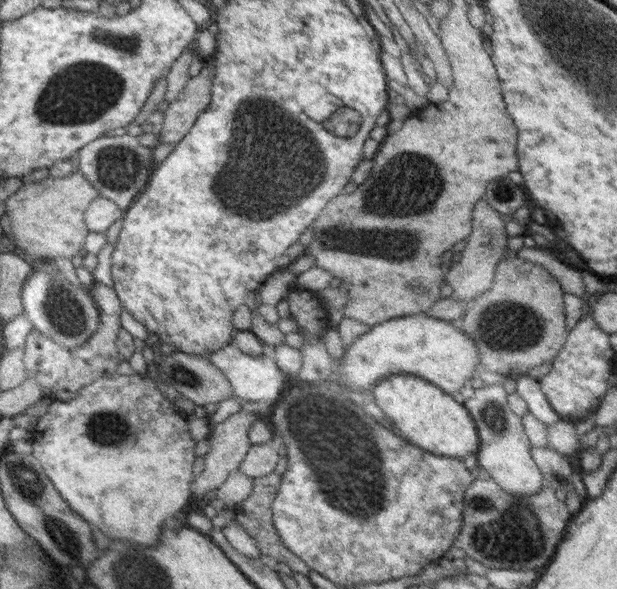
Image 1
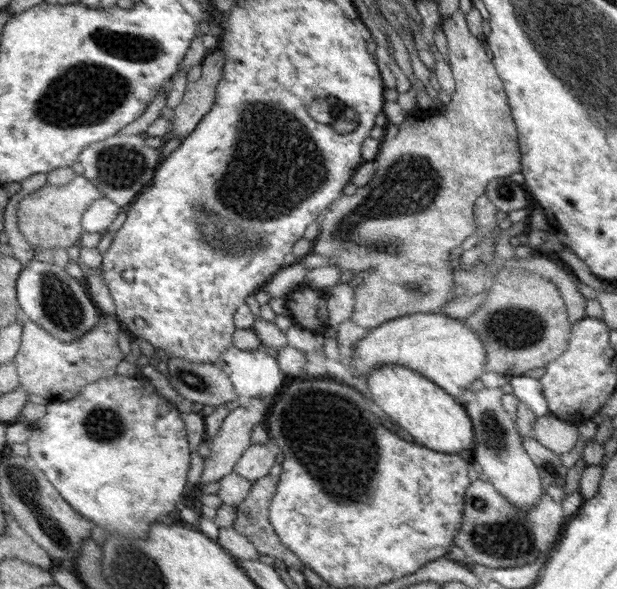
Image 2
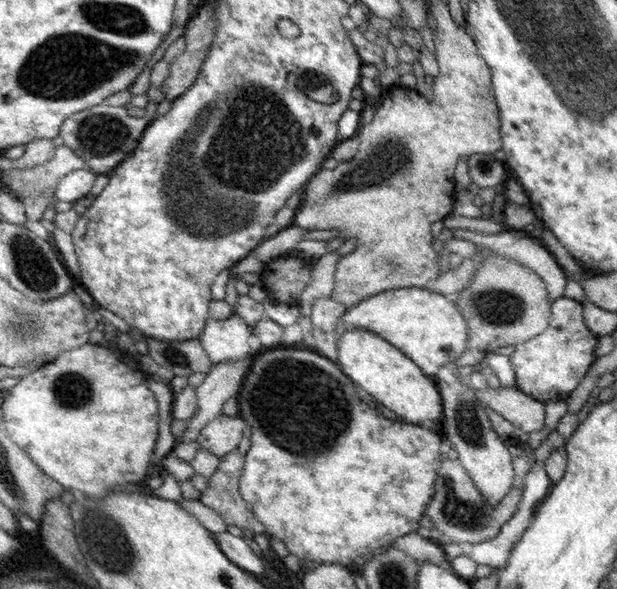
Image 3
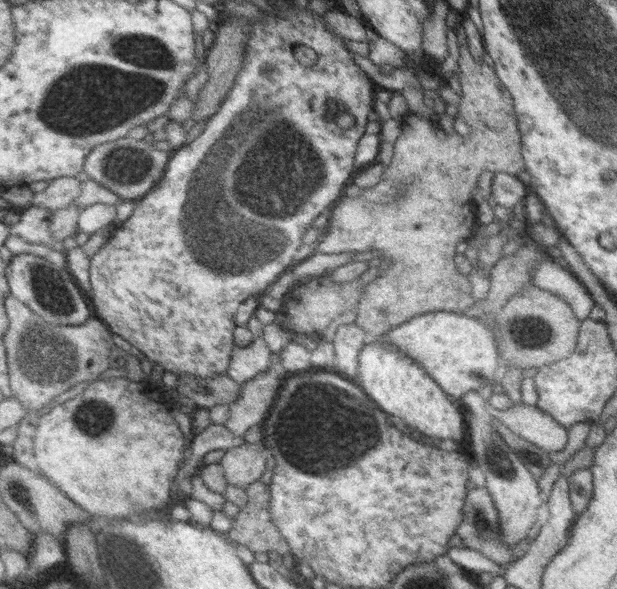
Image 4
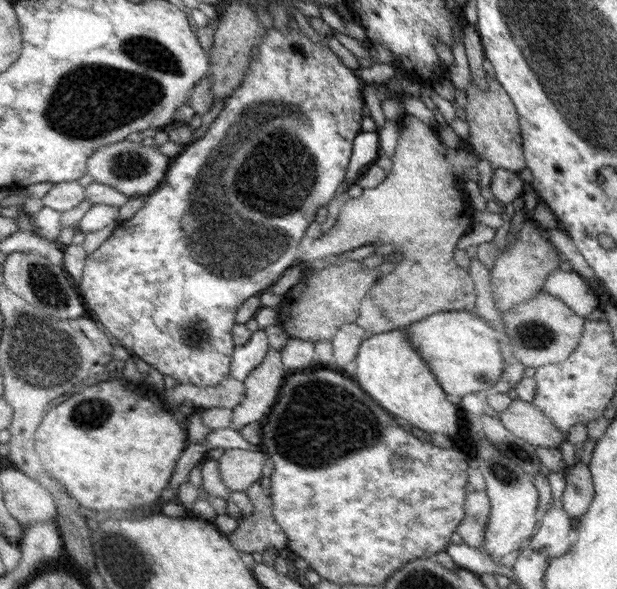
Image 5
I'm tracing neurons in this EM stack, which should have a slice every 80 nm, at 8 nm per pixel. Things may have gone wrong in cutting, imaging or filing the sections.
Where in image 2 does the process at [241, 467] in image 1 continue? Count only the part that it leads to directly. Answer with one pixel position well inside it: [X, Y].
[257, 459]

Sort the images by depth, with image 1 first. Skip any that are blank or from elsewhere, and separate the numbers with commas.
1, 2, 3, 4, 5

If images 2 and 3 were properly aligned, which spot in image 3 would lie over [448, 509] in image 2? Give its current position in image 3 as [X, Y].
[420, 485]

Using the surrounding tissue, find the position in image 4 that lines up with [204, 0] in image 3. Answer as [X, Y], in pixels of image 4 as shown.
[222, 28]

